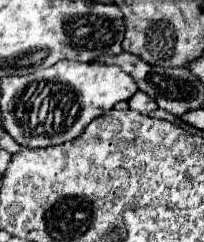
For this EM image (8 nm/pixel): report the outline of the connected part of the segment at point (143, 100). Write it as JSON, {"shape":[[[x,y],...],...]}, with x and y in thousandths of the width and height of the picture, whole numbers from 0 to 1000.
{"shape":[[[667,376],[667,393],[627,417],[637,426],[637,450],[657,450],[657,459],[676,459],[676,467],[735,467],[735,459],[755,459],[755,450],[775,450],[775,434],[755,426],[755,409],[735,409],[716,384],[696,384],[696,376]]]}

